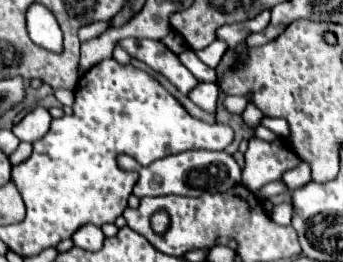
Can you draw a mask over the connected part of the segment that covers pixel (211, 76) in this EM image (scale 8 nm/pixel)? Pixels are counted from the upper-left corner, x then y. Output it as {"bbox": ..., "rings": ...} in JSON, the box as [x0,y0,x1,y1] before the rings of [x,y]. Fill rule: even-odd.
{"bbox":[178,50,218,82],"rings":[[[184,50],[178,58],[184,62],[184,66],[186,66],[200,82],[216,82],[216,80],[218,80],[216,70],[210,68],[210,66],[206,66],[204,62],[200,62],[192,50]]]}

